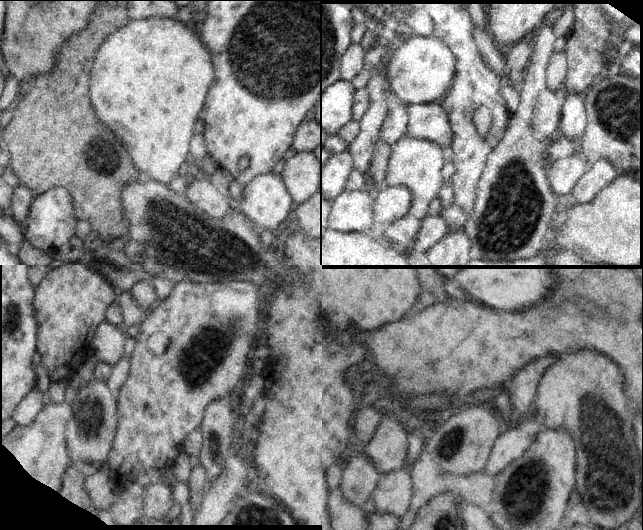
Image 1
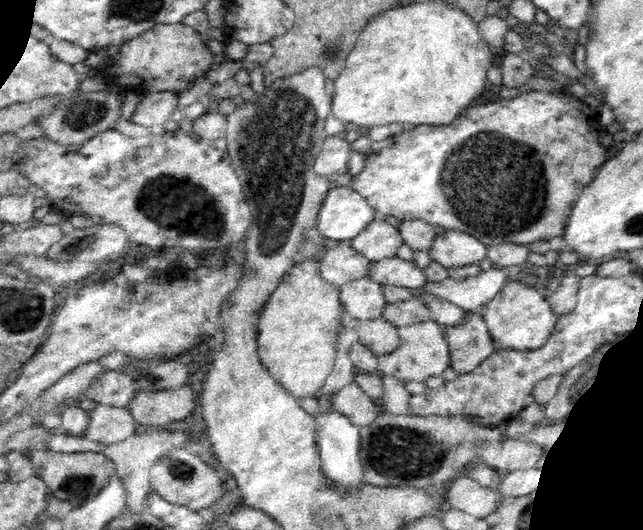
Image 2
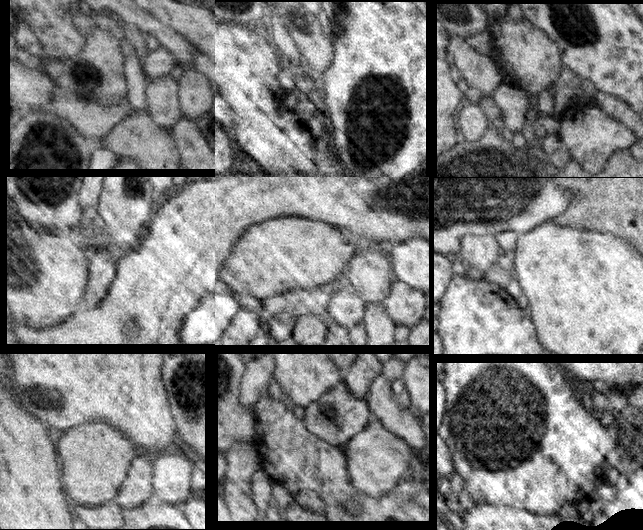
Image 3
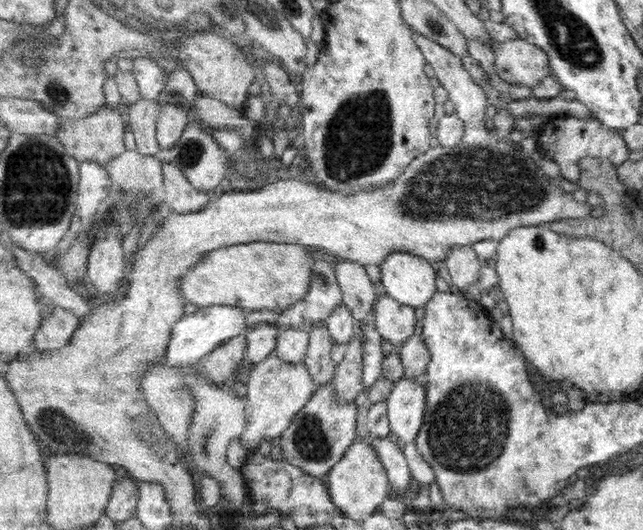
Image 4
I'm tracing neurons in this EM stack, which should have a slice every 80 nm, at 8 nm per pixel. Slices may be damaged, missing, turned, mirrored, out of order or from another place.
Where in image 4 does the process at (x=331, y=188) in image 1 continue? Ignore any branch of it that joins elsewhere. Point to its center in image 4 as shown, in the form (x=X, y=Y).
(x=374, y=361)

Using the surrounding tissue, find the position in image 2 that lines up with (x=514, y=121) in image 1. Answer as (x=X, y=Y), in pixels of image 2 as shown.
(x=500, y=426)

